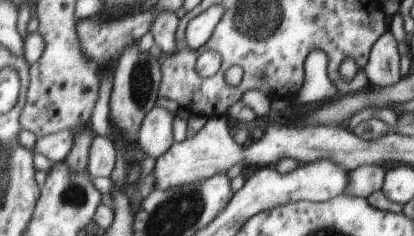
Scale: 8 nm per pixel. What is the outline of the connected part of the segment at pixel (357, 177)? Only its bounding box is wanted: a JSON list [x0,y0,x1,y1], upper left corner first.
[345,163,385,199]

